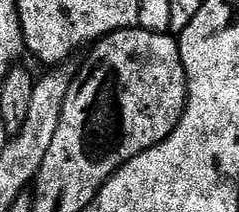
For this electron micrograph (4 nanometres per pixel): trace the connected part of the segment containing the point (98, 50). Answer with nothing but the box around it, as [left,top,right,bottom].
[61,26,187,167]

